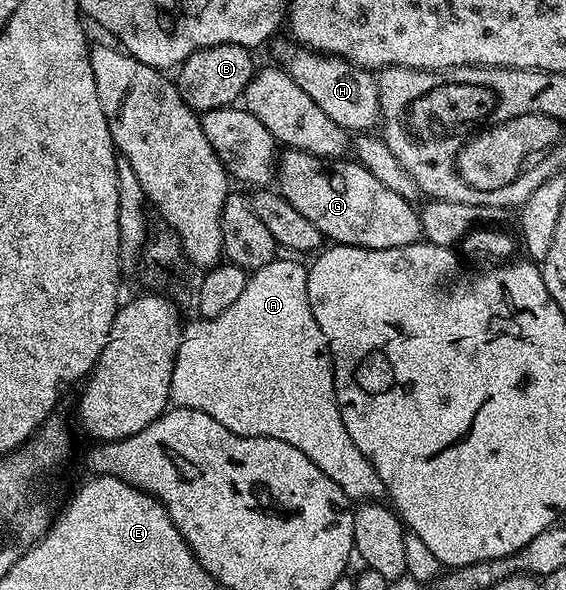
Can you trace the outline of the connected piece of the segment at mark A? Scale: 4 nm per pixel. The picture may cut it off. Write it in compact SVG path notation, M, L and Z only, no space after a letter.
M276 257L269 265L261 265L261 269L248 274L245 289L229 309L216 319L195 317L184 326L173 365L170 402L209 413L213 421L221 421L225 429L238 435L260 435L293 445L352 501L382 500L387 490L381 477L377 477L377 469L357 449L353 437L349 437L349 429L345 429L345 421L341 421L335 396L335 364L331 362L325 333L321 333L321 325L313 318L313 309L309 309L307 267L295 259L298 258Z

